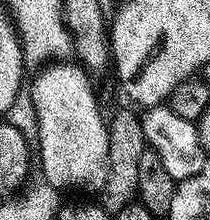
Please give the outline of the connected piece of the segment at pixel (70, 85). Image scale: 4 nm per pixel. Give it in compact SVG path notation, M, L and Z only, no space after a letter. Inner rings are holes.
M55 61L46 64L40 68L39 75L34 79L31 87L31 103L35 113L35 123L37 125L37 143L39 145L39 159L41 161L41 169L46 181L57 189L83 189L85 191L94 191L94 193L104 190L106 179L109 176L110 167L110 139L108 124L105 117L102 117L97 99L93 93L93 87L89 81L90 74L75 61Z

